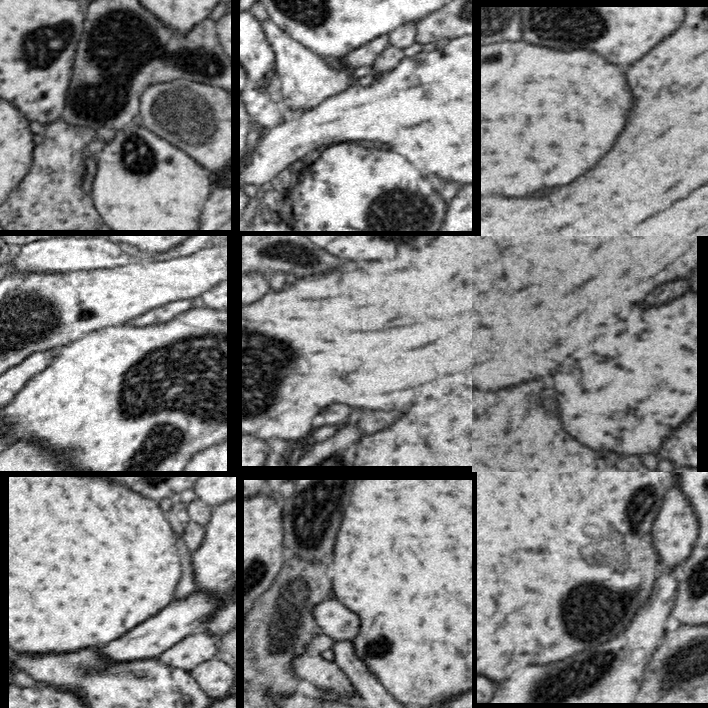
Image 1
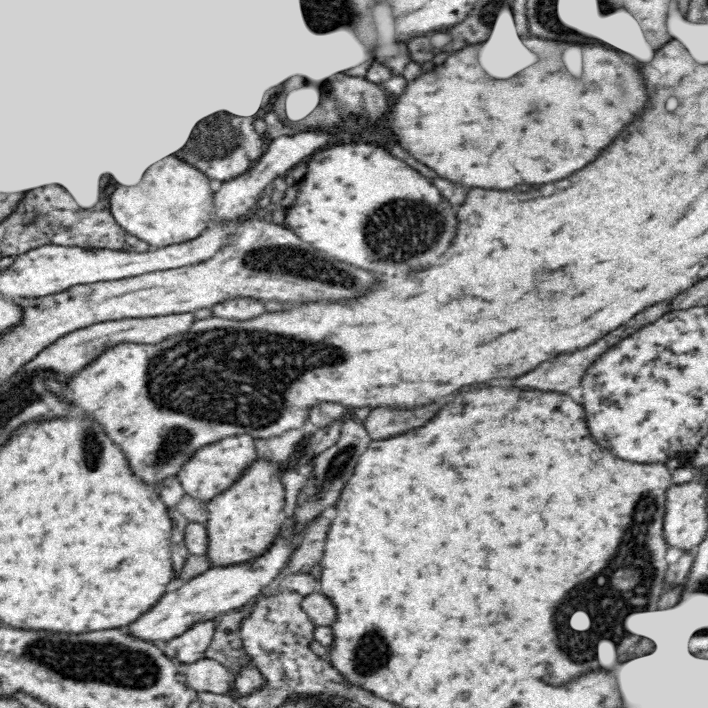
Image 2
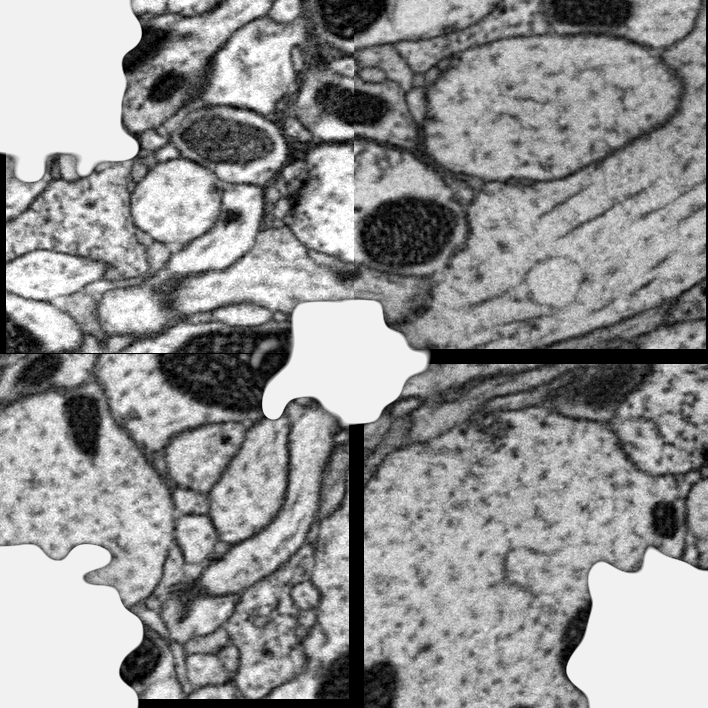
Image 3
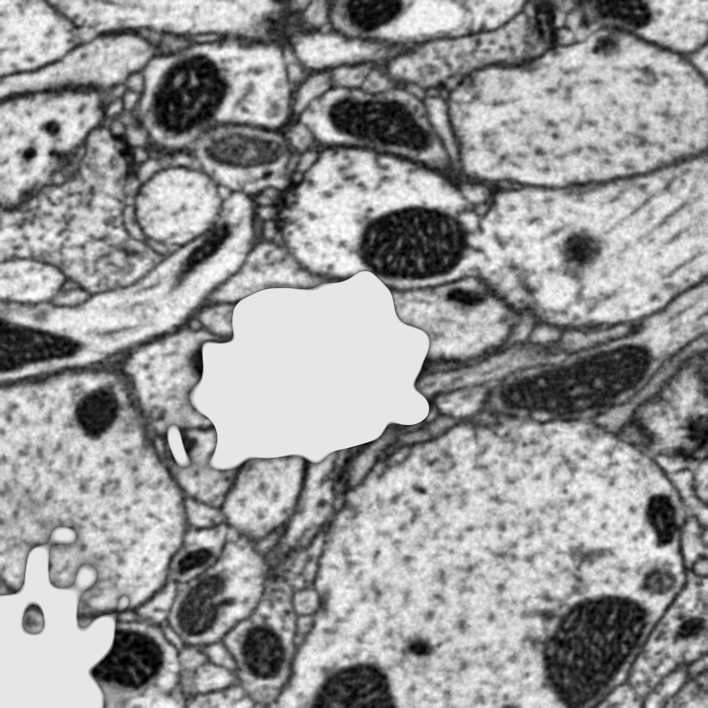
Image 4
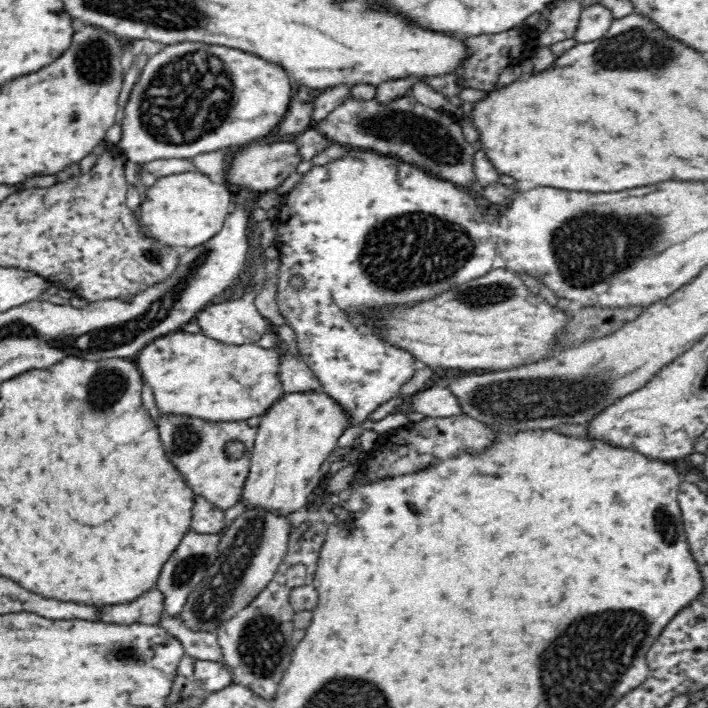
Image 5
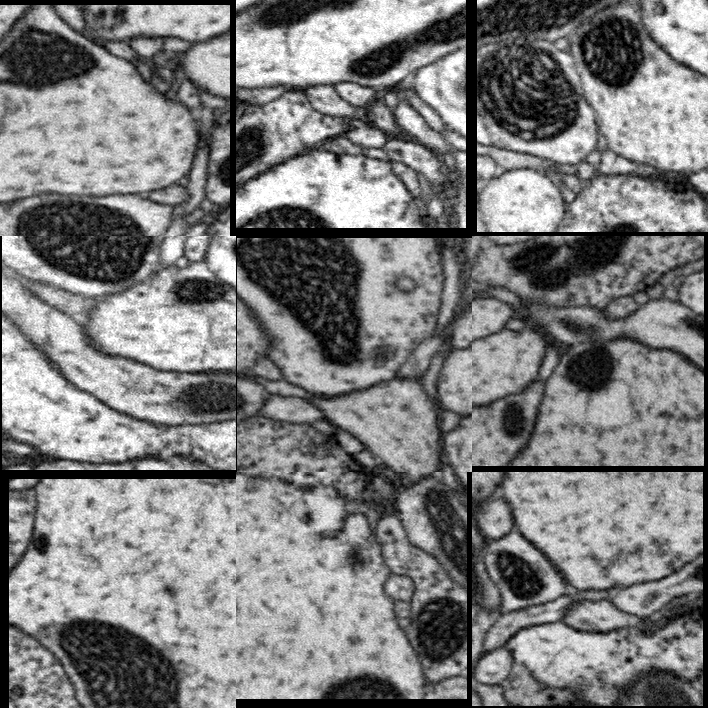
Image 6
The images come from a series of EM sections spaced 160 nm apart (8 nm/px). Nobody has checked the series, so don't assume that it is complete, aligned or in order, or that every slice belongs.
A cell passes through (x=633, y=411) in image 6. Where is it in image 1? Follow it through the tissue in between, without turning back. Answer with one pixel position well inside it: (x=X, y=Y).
(x=64, y=561)

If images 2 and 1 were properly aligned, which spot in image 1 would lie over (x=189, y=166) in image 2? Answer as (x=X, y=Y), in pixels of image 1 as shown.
(x=184, y=159)

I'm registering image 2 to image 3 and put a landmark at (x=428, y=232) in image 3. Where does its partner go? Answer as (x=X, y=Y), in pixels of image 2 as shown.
(x=430, y=237)

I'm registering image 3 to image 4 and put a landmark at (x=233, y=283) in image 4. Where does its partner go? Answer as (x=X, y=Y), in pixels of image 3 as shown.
(x=239, y=281)

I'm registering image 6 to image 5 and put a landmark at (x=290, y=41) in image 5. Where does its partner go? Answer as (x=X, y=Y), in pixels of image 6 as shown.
(x=410, y=33)

